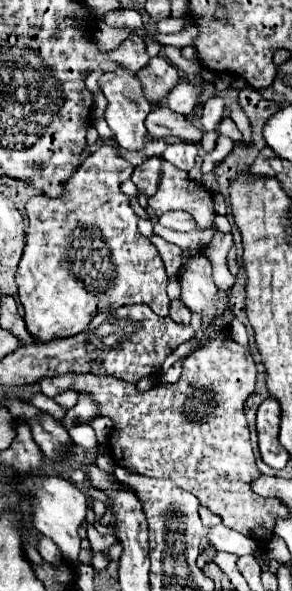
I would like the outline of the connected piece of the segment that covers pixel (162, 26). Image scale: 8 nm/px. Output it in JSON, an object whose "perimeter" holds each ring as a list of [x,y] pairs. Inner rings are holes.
{"perimeter":[[[161,19],[161,23],[157,23],[157,31],[159,33],[179,33],[183,29],[183,19]]]}

